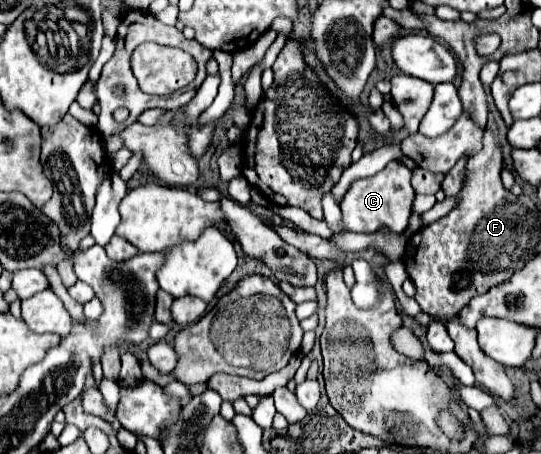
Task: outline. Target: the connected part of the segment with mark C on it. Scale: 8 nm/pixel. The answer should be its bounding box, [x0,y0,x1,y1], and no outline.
[338,161,414,233]

